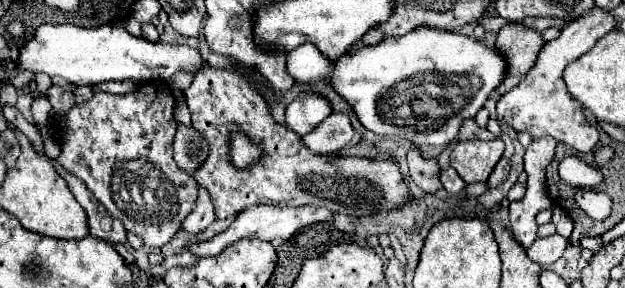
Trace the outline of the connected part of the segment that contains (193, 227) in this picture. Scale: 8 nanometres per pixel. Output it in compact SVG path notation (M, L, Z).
M198 186L198 200L196 200L196 206L192 210L190 216L186 216L182 228L196 234L196 232L202 232L206 226L210 226L212 222L216 220L216 214L214 214L214 204L210 200L210 194L206 188Z

